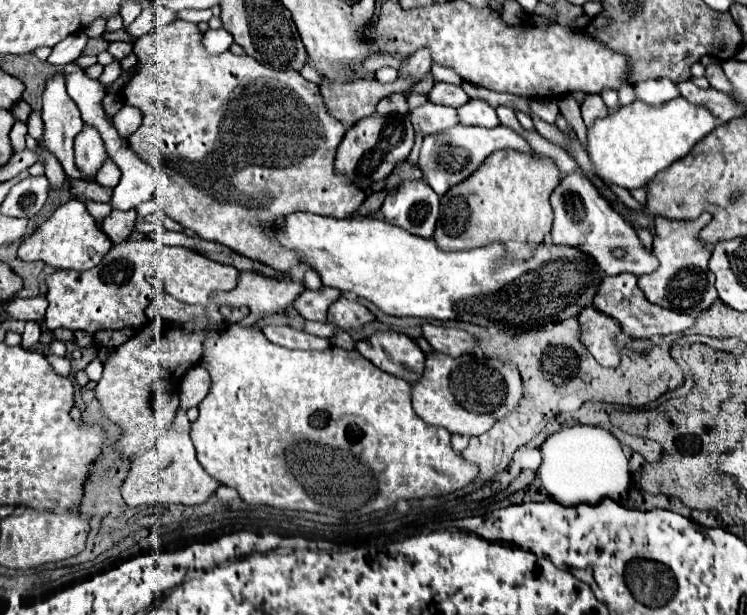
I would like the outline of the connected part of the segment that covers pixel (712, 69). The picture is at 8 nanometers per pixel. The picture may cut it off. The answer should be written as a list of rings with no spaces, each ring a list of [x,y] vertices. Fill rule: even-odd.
[[[711,64],[711,66],[707,66],[705,68],[707,72],[705,72],[705,78],[709,80],[709,84],[715,88],[715,90],[719,90],[719,92],[731,92],[731,82],[727,80],[727,76],[725,76],[725,72],[721,70],[721,64]]]

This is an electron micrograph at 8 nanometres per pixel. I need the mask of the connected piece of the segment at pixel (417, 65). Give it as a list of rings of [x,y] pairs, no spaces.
[[[421,48],[419,52],[415,52],[411,58],[409,58],[409,62],[399,70],[399,74],[403,76],[403,74],[409,74],[409,76],[413,76],[413,78],[417,78],[417,82],[431,70],[431,64],[433,64],[433,60],[431,60],[431,54],[427,52],[427,48]]]

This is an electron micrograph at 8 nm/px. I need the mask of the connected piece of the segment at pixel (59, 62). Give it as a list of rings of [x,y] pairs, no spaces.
[[[83,32],[71,34],[65,40],[61,40],[57,46],[53,46],[53,52],[47,58],[47,62],[53,66],[63,66],[67,62],[75,62],[81,56],[85,44],[87,44],[87,36]]]

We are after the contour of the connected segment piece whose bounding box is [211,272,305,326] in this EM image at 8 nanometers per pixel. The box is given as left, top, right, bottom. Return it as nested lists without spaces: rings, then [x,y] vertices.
[[[241,272],[237,276],[237,286],[229,292],[213,292],[211,300],[215,300],[215,304],[219,306],[247,306],[251,312],[245,320],[241,320],[241,326],[251,326],[253,322],[277,314],[281,312],[285,306],[293,304],[293,300],[305,290],[303,282],[293,280],[293,278],[283,278],[283,280],[275,280],[275,278],[267,278],[263,274],[255,274],[255,272]]]

